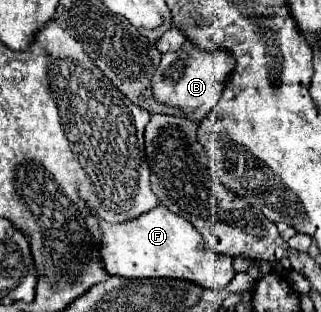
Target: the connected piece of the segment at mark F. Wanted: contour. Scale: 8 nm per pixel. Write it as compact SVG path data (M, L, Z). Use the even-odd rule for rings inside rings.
M157 205L155 209L123 223L99 223L101 229L101 263L109 275L127 279L135 277L171 277L189 279L207 289L223 289L235 275L233 257L213 253L201 233L181 215Z

